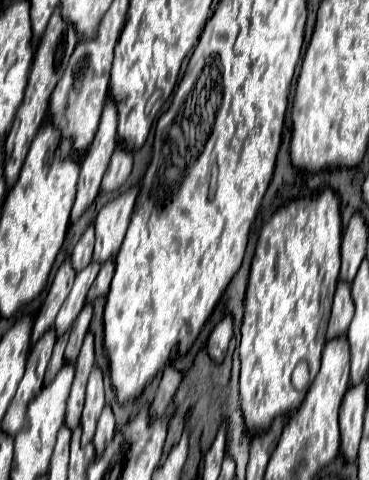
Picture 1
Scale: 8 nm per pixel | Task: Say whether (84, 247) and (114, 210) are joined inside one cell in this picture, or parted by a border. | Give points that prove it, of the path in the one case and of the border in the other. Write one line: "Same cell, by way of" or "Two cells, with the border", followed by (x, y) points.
Two cells, with the border (92, 261), (94, 255), (94, 244), (96, 241), (94, 224)

